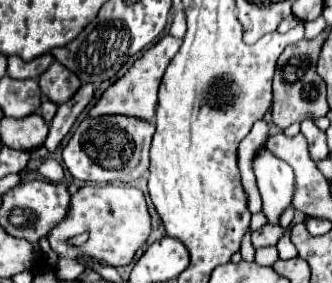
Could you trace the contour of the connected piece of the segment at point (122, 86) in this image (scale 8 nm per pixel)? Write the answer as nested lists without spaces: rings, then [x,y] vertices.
[[[164,36],[158,44],[154,44],[152,48],[148,48],[132,66],[130,70],[118,78],[114,84],[110,84],[102,96],[98,98],[98,102],[90,108],[88,116],[90,118],[98,118],[98,116],[106,116],[106,114],[124,114],[124,116],[132,116],[138,120],[146,120],[146,122],[154,122],[154,114],[156,114],[156,102],[158,102],[158,86],[160,80],[164,76],[166,66],[170,64],[170,60],[174,58],[174,54],[178,52],[182,40],[174,38],[174,36]]]

